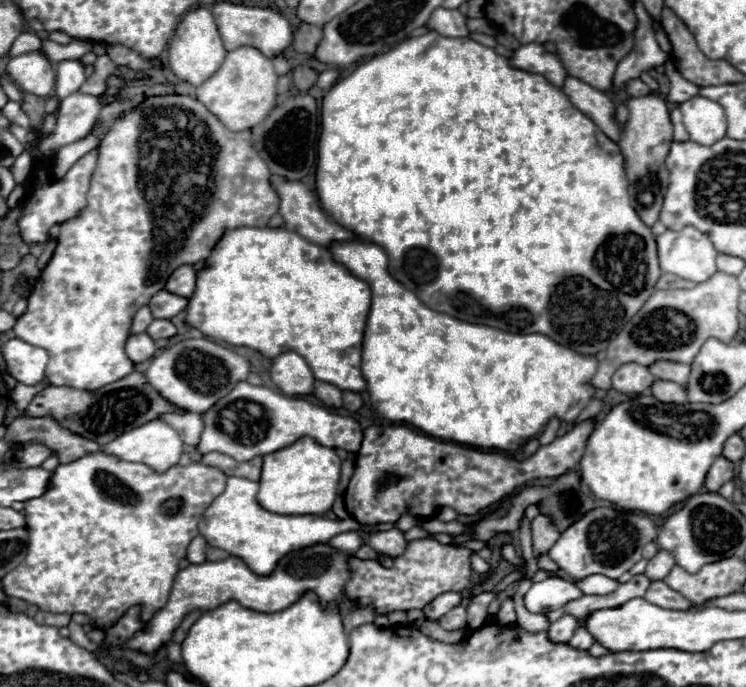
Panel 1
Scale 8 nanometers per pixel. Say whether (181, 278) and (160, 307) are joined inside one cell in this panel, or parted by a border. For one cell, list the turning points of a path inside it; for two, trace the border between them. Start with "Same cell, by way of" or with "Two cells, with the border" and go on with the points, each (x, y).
Two cells, with the border (164, 289), (171, 292), (171, 294), (183, 296), (183, 298), (188, 299)

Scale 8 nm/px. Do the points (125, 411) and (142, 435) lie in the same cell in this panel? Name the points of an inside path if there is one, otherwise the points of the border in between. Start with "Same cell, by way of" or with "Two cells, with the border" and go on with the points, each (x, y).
Two cells, with the border (102, 447), (116, 440), (121, 434), (129, 432), (129, 430), (133, 430), (137, 426), (142, 426), (145, 422), (161, 417)

